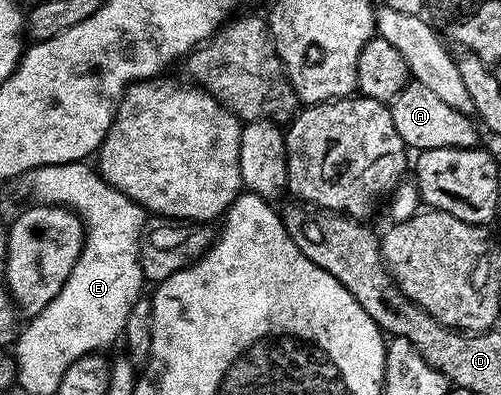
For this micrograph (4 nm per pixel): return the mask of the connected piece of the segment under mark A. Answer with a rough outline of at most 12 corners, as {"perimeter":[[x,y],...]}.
{"perimeter":[[414,82],[389,104],[411,150],[474,148],[467,112]]}

